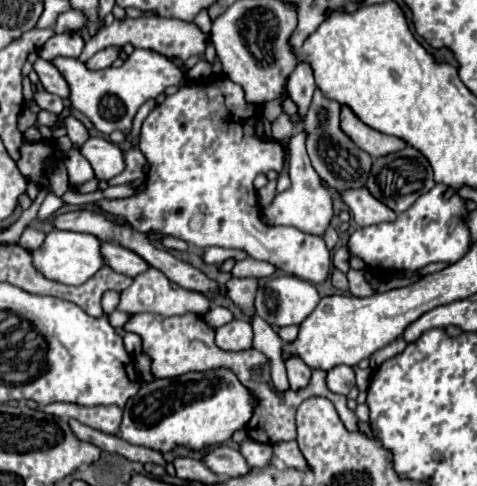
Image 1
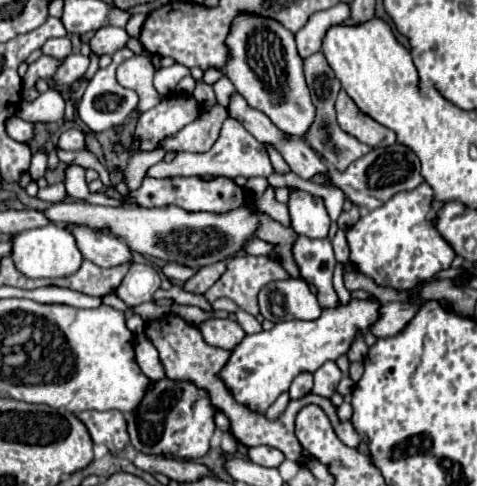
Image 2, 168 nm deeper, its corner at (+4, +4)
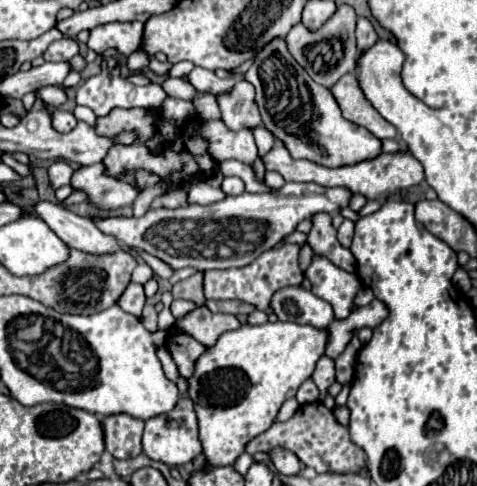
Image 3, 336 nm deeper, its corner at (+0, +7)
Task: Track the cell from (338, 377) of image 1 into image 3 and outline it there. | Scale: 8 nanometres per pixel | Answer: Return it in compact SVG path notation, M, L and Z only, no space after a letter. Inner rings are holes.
M320 357L320 361L316 363L316 371L312 375L318 391L320 391L320 401L328 395L328 387L336 381L336 369L334 369L334 361L330 357Z

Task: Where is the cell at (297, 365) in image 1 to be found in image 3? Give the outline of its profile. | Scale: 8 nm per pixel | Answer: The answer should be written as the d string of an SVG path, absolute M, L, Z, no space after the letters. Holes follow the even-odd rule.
M306 379L300 385L300 389L296 393L296 399L300 401L300 405L306 405L308 401L318 401L318 389L316 389L316 385L314 385L312 379Z

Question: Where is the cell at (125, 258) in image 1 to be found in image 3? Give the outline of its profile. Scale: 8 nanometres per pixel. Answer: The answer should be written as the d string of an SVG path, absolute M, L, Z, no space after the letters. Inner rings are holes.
M40 201L34 207L34 213L44 219L50 229L72 249L90 255L112 255L120 251L116 237L102 233L88 217L80 217L62 205Z

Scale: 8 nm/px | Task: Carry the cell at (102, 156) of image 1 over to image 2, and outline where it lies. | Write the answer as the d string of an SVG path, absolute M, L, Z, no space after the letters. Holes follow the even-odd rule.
M68 128L60 134L58 148L62 150L82 150L84 148L84 134L78 128Z

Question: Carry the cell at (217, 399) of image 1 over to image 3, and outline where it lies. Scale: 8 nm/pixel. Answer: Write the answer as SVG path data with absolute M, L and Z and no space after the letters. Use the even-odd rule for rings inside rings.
M182 397L182 403L178 403L170 413L150 417L146 421L146 427L144 427L142 447L150 459L166 463L170 467L190 463L194 457L198 457L202 453L202 441L198 437L198 417L196 417L192 399Z

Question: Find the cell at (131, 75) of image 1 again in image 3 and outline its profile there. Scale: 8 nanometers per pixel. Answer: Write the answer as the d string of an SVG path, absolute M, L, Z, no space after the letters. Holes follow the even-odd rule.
M118 67L104 69L78 87L76 103L90 107L98 117L106 117L112 109L158 109L166 99L158 85L132 85L120 75Z

